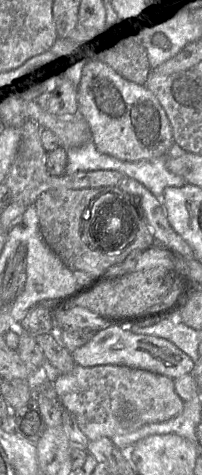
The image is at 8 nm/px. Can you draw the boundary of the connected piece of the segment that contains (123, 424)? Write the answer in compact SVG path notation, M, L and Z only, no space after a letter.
M122 365L82 367L60 374L53 383L62 407L72 414L90 441L129 433L150 423L179 415L184 401L175 391L174 379L147 370Z

